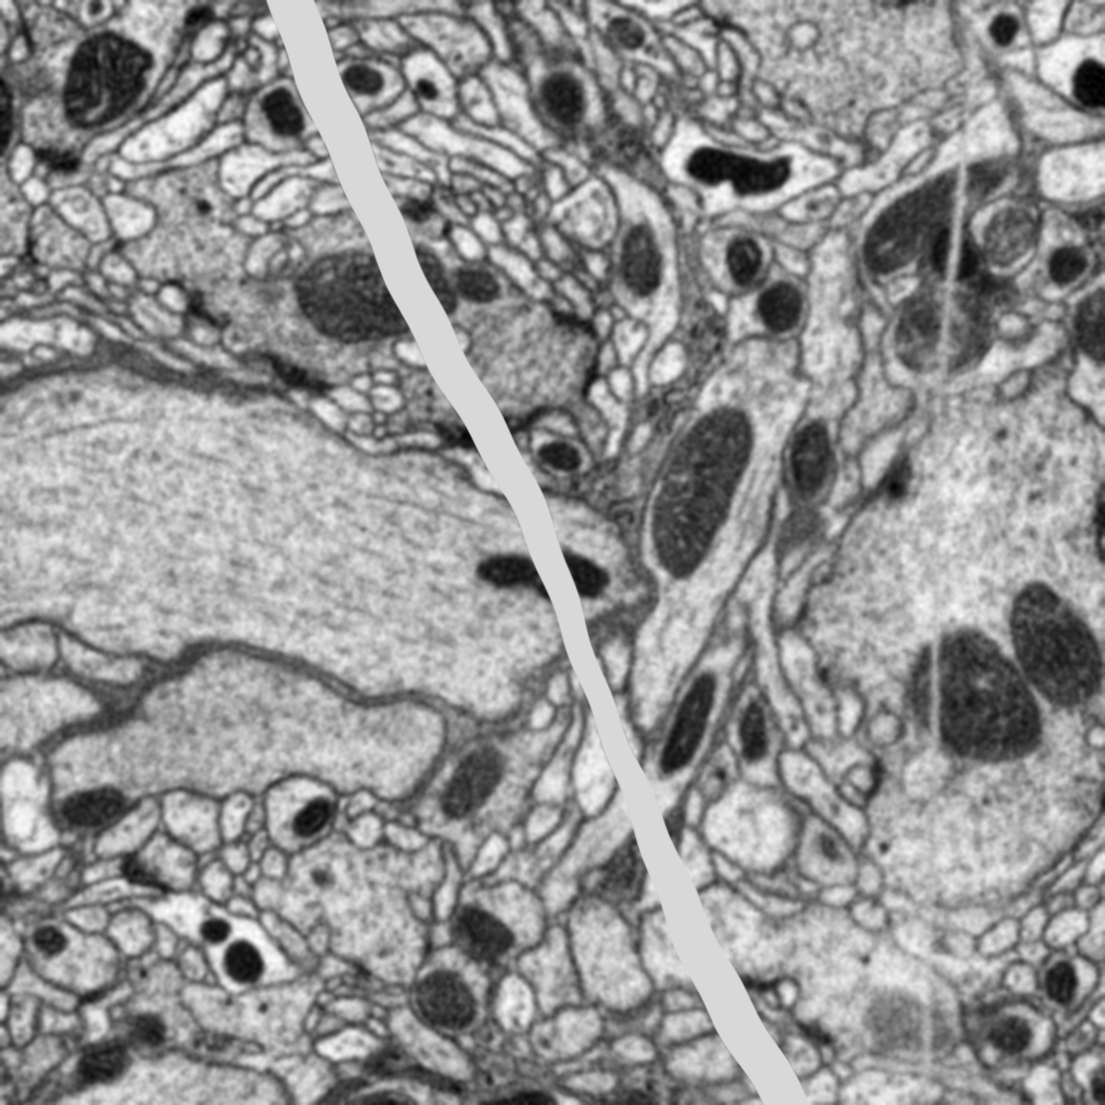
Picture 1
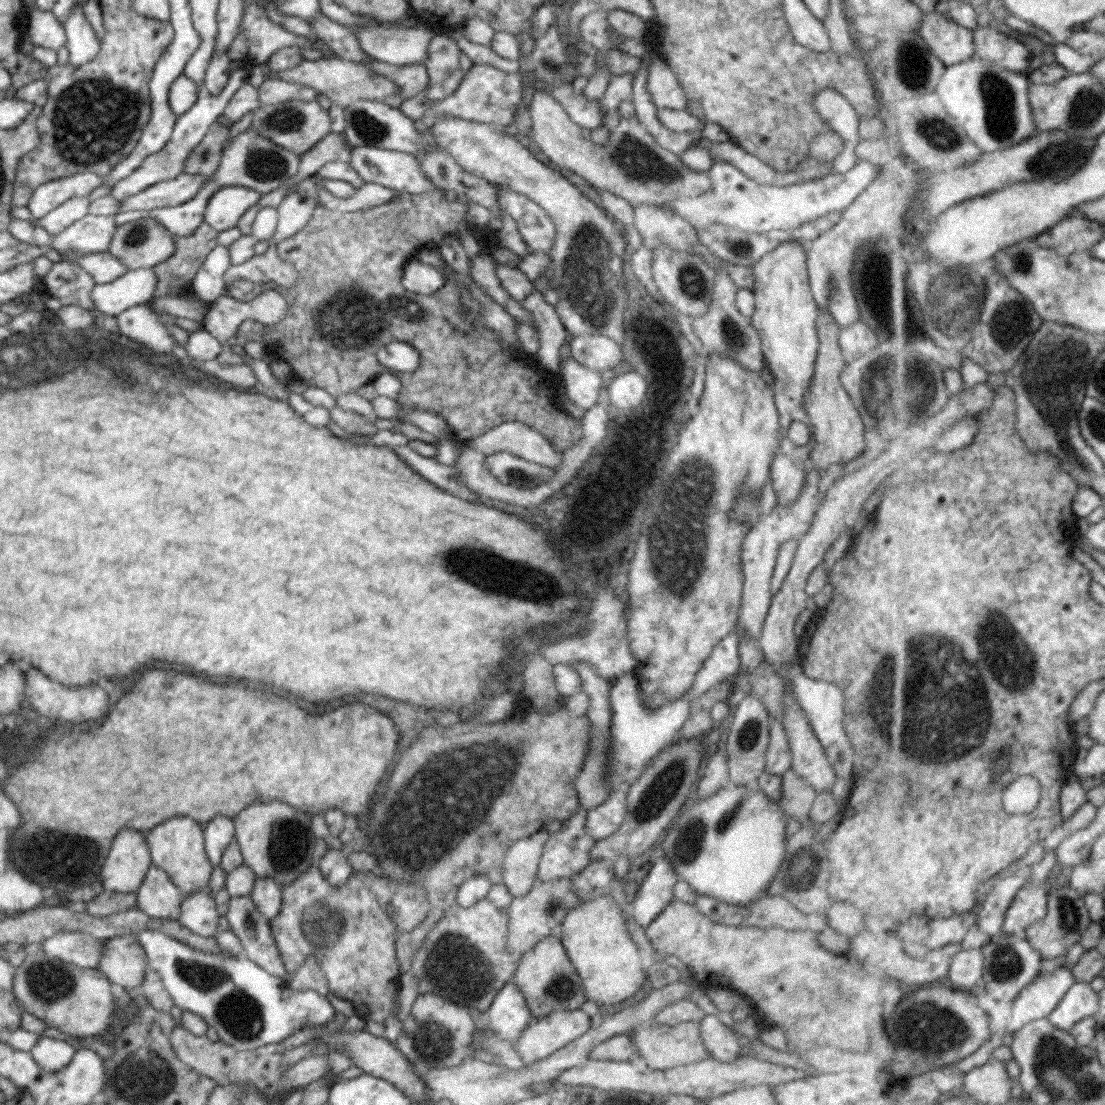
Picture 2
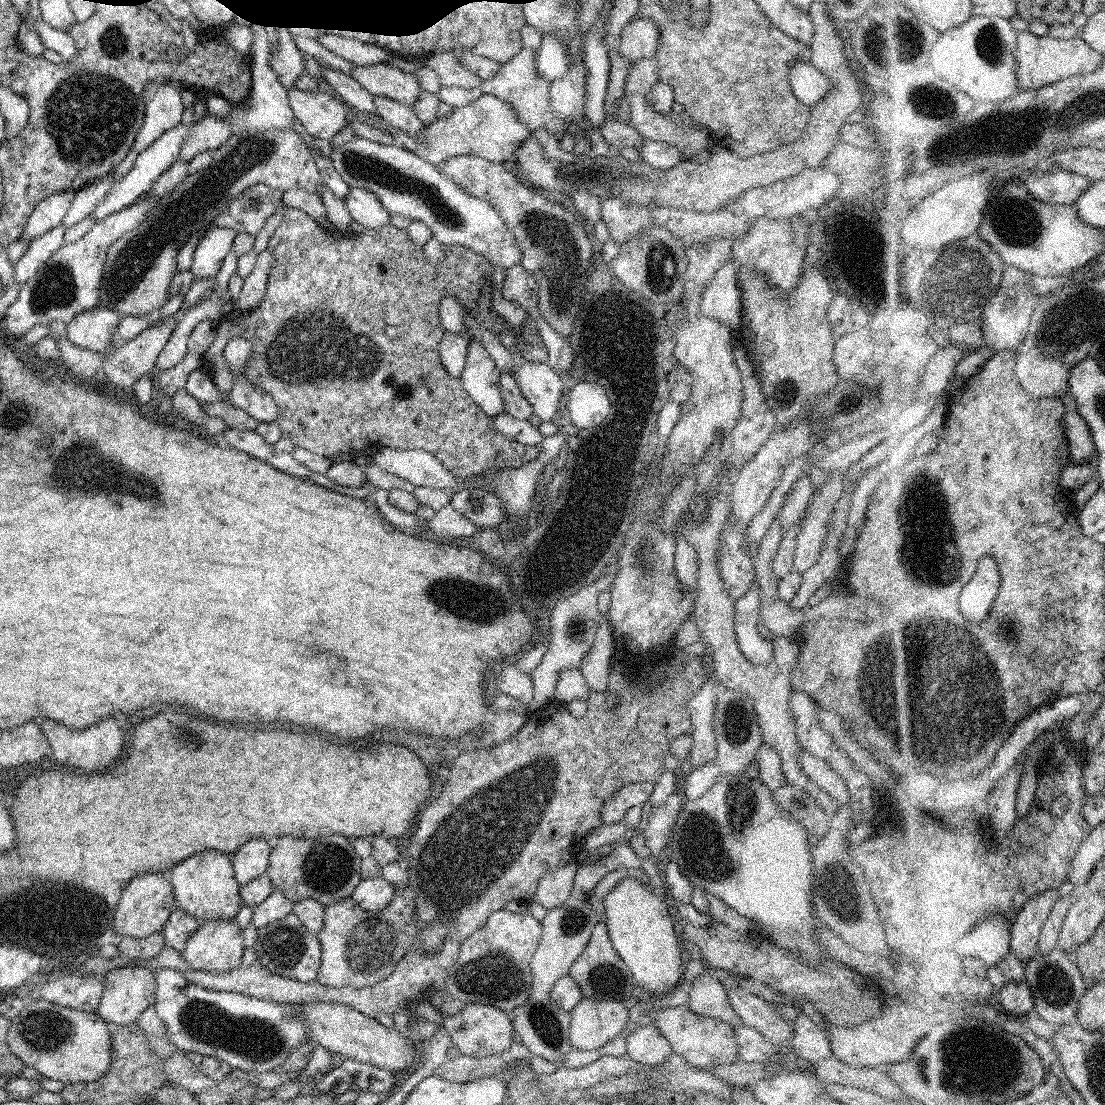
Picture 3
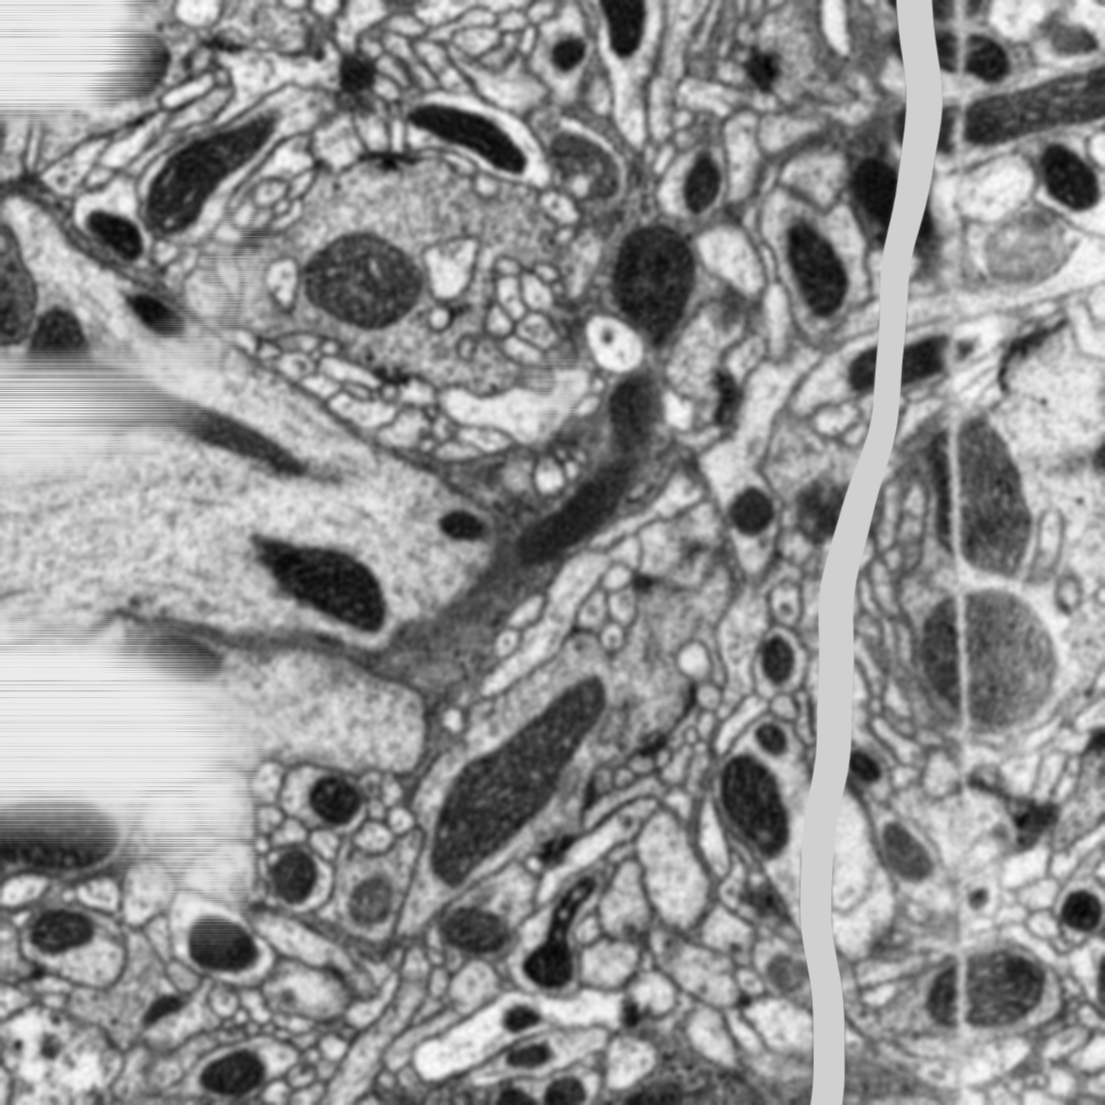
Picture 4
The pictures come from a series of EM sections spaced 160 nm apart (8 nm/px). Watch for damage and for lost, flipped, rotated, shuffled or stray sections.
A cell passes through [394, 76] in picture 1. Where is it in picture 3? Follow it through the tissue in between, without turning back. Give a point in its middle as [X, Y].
[137, 277]

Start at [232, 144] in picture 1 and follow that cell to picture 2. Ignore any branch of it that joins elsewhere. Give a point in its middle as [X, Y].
[167, 194]

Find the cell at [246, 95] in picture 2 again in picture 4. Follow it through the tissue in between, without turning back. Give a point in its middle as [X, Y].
[205, 109]

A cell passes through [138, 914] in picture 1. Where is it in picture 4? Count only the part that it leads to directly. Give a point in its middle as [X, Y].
[148, 888]

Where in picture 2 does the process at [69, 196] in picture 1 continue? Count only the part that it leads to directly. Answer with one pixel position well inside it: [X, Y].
[105, 268]

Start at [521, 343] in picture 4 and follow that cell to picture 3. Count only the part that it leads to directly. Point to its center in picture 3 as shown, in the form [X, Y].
[521, 431]

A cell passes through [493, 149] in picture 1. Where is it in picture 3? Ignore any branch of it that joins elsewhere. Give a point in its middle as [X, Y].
[364, 209]

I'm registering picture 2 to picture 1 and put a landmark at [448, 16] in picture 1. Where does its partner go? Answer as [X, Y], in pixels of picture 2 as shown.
[374, 42]

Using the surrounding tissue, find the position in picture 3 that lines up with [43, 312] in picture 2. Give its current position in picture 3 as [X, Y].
[19, 385]

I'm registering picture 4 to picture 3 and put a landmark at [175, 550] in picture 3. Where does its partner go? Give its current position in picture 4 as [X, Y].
[217, 470]

